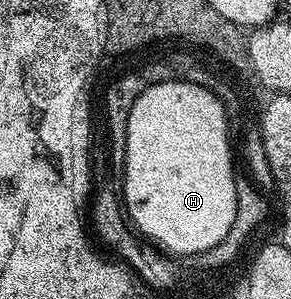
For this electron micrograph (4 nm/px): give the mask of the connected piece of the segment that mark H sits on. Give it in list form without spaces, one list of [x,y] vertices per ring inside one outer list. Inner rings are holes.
[[[168,81],[166,86],[150,88],[148,95],[139,96],[138,101],[134,101],[134,109],[130,109],[130,121],[126,125],[123,206],[131,226],[145,240],[153,239],[173,251],[168,252],[173,256],[197,257],[210,250],[223,241],[234,222],[238,175],[234,170],[227,114],[221,100],[216,91],[207,91],[202,85]]]

